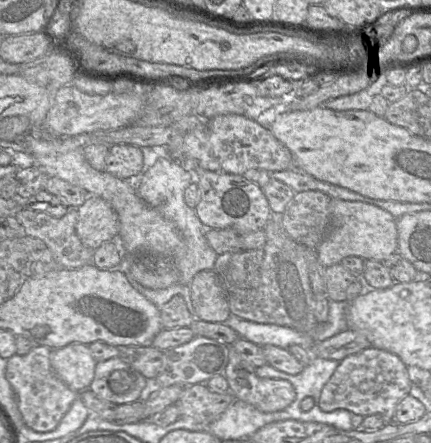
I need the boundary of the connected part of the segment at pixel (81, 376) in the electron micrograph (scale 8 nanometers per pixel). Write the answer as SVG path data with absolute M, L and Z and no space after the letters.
M77 342L53 349L50 353L50 364L54 373L75 392L89 388L96 363L88 345Z

